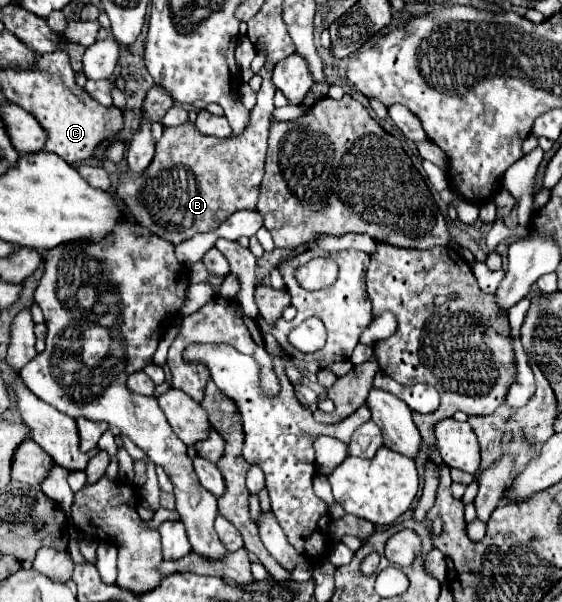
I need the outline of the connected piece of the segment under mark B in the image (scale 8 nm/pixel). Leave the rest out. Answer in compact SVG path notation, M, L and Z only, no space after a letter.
M266 62L258 76L262 78L262 88L258 92L258 104L250 114L250 126L244 136L236 138L230 136L226 140L214 138L214 136L204 136L200 134L194 124L182 124L174 128L164 128L162 138L156 144L156 154L154 160L150 162L148 170L142 174L120 174L116 194L126 202L126 208L132 216L132 220L144 228L148 228L152 234L172 242L174 246L190 240L194 234L216 230L228 216L242 208L256 208L258 194L260 194L260 182L264 176L264 160L266 160L266 142L268 142L268 128L270 128L270 118L274 112L274 94L276 86L272 82L272 70L274 64Z

